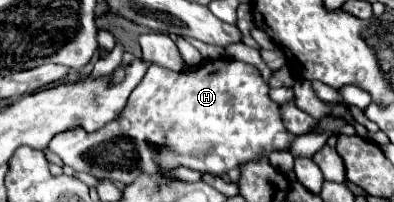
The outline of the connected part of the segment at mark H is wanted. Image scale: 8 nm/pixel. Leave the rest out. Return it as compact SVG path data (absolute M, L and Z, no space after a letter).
M208 59L192 73L150 65L144 79L130 93L118 119L94 133L82 129L60 133L50 141L50 149L64 161L64 165L74 167L76 171L86 171L94 177L112 181L116 179L124 185L132 183L138 173L154 173L158 169L174 169L180 165L200 173L224 175L258 155L270 155L276 151L276 137L286 135L280 119L280 105L268 97L268 89L268 83L252 65L234 59Z

